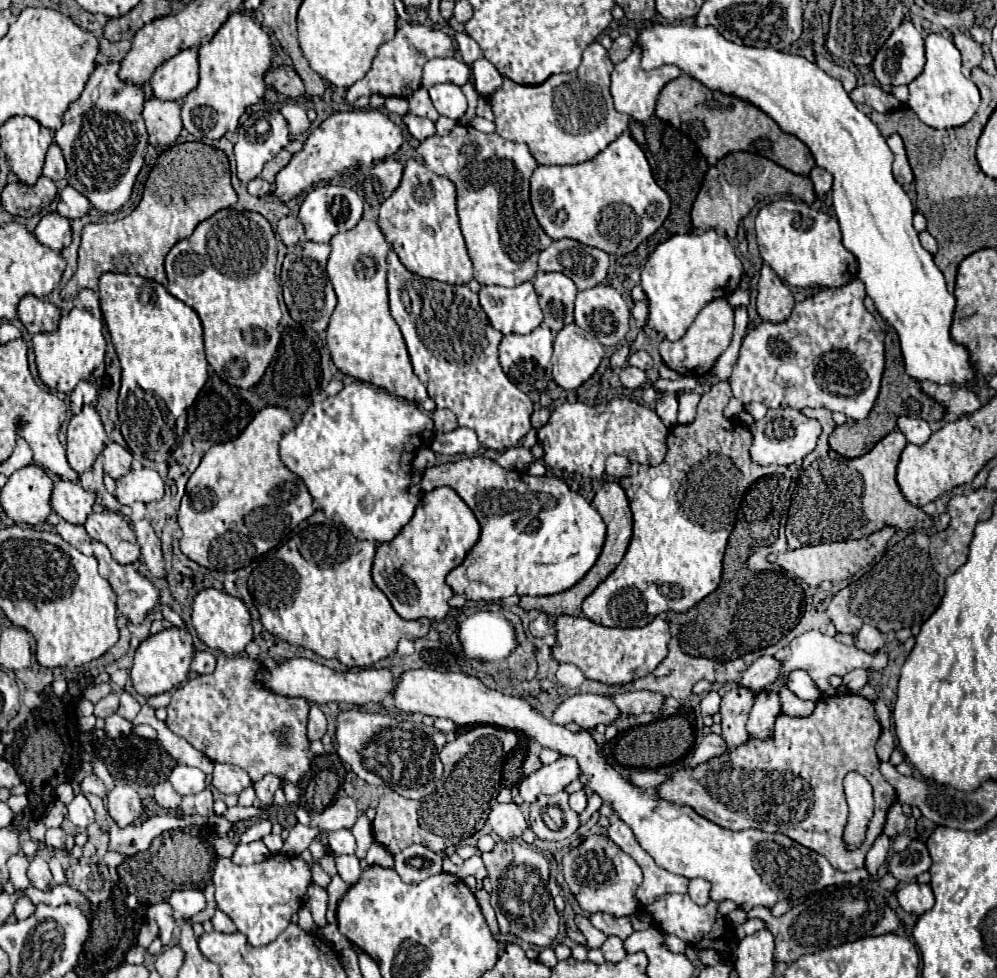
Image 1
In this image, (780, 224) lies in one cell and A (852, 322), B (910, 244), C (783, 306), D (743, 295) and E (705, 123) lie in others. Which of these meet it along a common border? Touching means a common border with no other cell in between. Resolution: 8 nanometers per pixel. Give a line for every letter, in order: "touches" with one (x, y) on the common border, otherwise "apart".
A: touches (836, 287)
B: touches (846, 247)
C: touches (777, 275)
D: apart
E: apart

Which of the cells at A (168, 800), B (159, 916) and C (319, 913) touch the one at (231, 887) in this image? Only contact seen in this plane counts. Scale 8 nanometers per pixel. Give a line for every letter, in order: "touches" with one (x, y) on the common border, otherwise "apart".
A: apart
B: apart
C: touches (306, 893)

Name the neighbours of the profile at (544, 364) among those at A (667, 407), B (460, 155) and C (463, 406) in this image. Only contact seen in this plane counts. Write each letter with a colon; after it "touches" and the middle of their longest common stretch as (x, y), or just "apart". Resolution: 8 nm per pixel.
A: apart
B: apart
C: touches (505, 372)

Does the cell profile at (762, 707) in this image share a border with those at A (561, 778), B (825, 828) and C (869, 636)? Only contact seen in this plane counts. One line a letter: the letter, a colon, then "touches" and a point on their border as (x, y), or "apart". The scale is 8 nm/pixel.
A: apart
B: touches (771, 732)
C: apart

